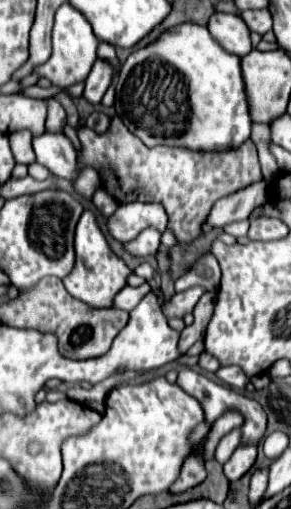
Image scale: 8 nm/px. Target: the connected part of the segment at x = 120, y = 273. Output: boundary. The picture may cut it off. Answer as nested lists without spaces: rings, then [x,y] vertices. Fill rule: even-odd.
[[[83,211],[75,227],[75,257],[77,261],[73,265],[73,273],[63,279],[65,289],[91,307],[113,307],[113,299],[127,285],[131,269],[109,249],[91,211]]]

